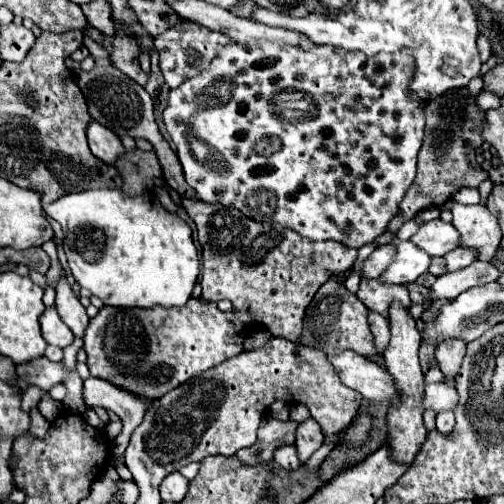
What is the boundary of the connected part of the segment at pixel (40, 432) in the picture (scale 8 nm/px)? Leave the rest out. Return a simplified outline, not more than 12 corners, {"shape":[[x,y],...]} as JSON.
{"shape":[[31,408],[30,434],[45,438],[49,422]]}

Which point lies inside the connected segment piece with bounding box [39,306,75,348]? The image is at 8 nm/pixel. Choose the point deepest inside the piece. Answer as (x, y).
(55, 331)

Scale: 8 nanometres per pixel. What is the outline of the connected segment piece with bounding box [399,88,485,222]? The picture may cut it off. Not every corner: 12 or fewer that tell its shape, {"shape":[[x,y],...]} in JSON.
{"shape":[[469,88],[427,102],[417,178],[403,222],[479,186],[467,152],[485,112]]}

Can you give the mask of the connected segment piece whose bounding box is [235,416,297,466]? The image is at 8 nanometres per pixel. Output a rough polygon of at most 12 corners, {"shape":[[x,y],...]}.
{"shape":[[265,416],[251,448],[235,456],[247,466],[271,462],[295,444],[297,422]]}

